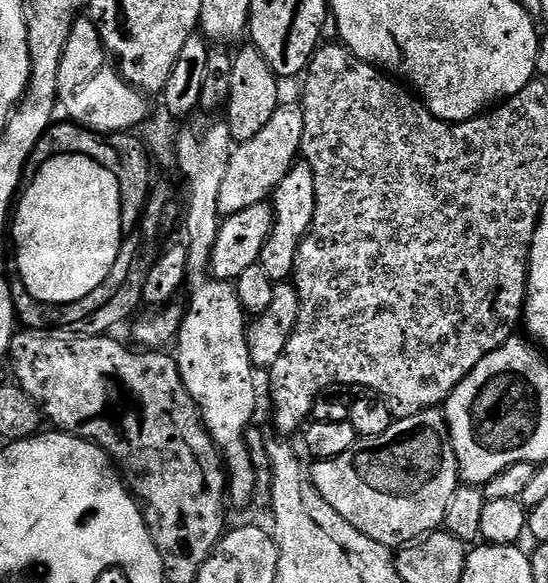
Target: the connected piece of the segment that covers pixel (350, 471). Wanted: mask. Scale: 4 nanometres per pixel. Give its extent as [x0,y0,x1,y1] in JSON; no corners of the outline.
[309,408,461,550]

